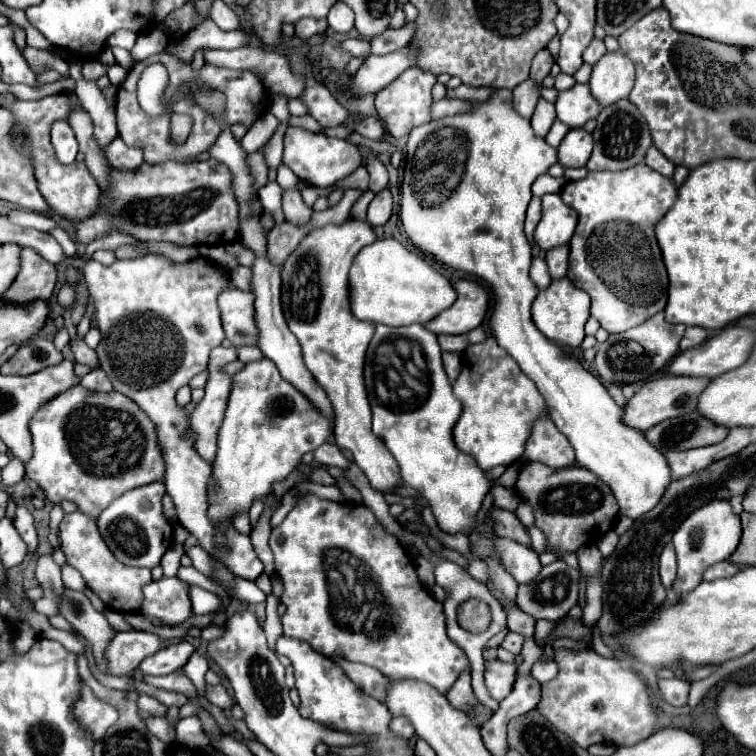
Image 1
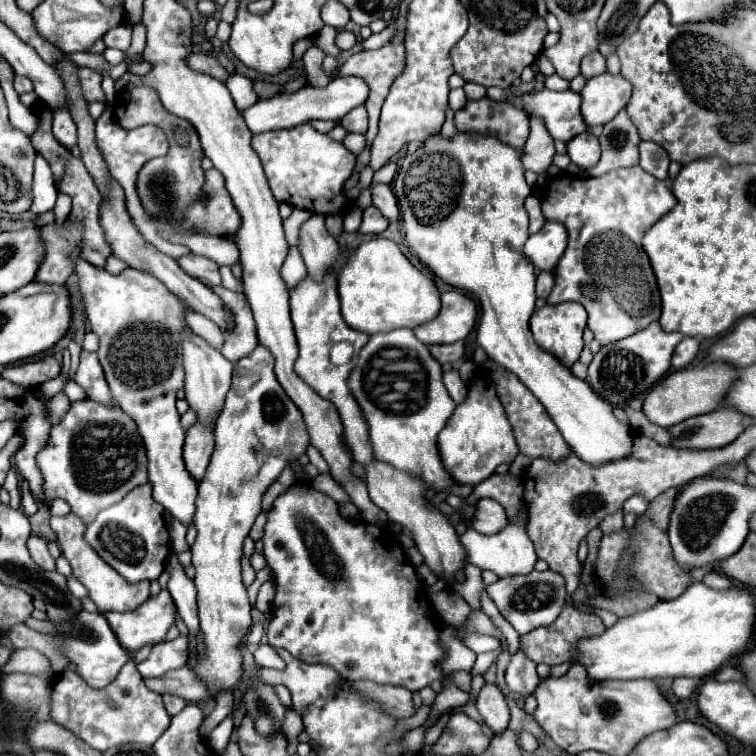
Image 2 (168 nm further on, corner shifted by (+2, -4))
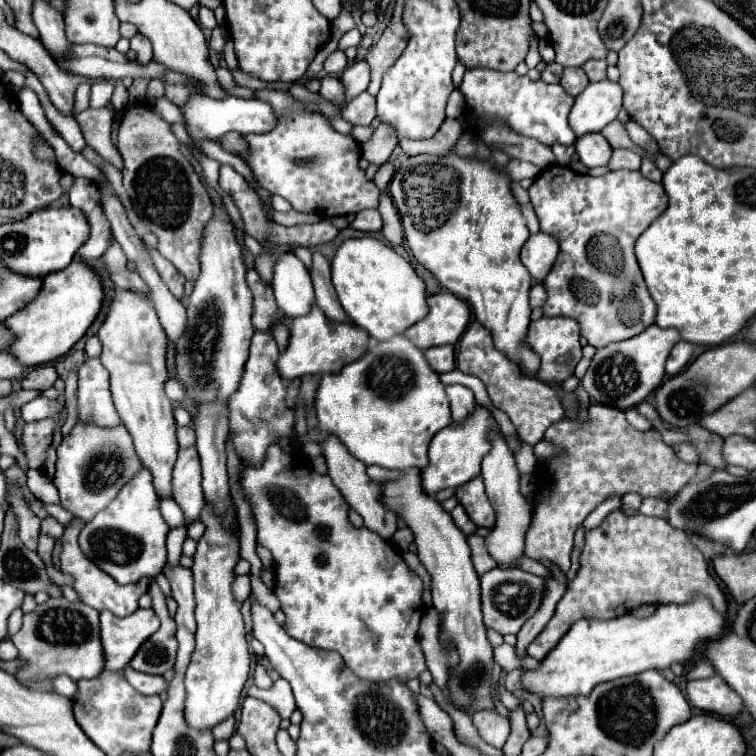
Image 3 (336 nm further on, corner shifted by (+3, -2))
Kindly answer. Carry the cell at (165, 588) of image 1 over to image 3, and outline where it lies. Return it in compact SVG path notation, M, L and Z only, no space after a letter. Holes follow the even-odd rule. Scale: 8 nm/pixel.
M137 609L127 617L101 611L101 643L105 649L105 669L121 671L129 665L137 649L159 631L159 617L153 609Z

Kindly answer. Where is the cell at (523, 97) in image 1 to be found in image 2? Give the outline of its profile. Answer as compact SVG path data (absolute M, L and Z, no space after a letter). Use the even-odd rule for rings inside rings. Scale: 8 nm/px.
M488 97L468 101L464 109L456 111L454 123L462 133L496 135L502 143L514 149L522 149L530 135L530 119L522 109Z

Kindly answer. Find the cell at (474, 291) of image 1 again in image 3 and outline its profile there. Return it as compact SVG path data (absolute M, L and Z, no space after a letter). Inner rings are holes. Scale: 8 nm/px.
M439 293L427 297L427 305L429 305L427 317L411 325L405 331L405 335L419 349L457 343L471 319L467 303L451 293Z

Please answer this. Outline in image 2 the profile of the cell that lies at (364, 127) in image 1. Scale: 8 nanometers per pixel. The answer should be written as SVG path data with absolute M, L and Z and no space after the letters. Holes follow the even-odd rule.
M358 105L348 115L340 119L340 125L350 133L366 133L368 131L368 113L364 105Z

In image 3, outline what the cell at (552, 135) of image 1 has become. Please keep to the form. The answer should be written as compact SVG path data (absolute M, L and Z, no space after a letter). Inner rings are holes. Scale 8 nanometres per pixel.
M561 143L553 145L551 149L553 149L555 157L557 157L557 163L561 163L561 165L569 165L569 159L571 159L571 155L575 153L575 149L573 149L573 147L565 147L565 145L561 145Z

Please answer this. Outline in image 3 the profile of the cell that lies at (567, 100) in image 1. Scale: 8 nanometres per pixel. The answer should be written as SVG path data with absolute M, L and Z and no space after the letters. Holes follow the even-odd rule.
M467 69L461 83L461 93L467 107L479 117L499 117L505 119L517 133L535 137L545 145L563 143L573 145L575 133L569 127L569 111L573 107L573 97L563 91L561 85L549 85L545 81L531 81L529 77L519 77L517 73L497 73L487 69Z

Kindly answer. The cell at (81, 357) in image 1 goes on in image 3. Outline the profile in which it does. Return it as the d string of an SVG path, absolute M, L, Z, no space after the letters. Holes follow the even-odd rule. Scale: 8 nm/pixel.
M87 357L79 367L79 421L93 421L101 427L119 425L109 389L109 373L97 357Z

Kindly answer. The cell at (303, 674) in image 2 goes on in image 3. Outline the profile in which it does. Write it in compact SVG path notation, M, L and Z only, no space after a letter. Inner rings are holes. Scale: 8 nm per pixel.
M231 715L231 717L227 717L225 721L221 721L221 725L215 725L215 727L213 727L215 739L229 739L229 737L233 735L233 731L235 731L235 724L235 717Z

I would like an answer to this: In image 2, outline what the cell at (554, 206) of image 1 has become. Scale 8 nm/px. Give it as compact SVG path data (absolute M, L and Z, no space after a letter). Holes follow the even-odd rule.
M546 221L544 227L530 235L524 245L524 255L540 271L554 271L558 259L562 257L568 243L568 235L562 223Z

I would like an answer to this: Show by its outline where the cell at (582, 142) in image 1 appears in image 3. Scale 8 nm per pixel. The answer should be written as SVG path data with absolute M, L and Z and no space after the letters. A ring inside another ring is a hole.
M587 133L583 137L577 137L575 151L585 167L599 167L607 165L611 157L611 145L601 137L601 133Z

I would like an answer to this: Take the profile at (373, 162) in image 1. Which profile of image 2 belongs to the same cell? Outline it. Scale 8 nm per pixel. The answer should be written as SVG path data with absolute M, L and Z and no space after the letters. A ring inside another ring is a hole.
M390 185L372 187L372 205L376 205L390 223L398 221L398 203L396 203L396 197L394 197Z

